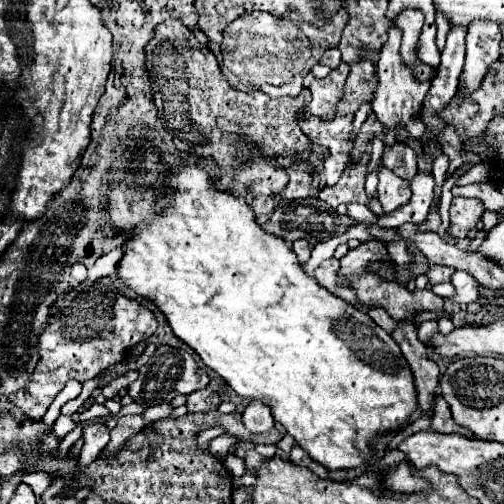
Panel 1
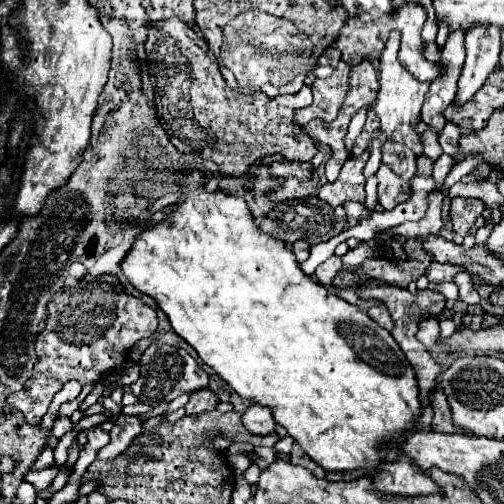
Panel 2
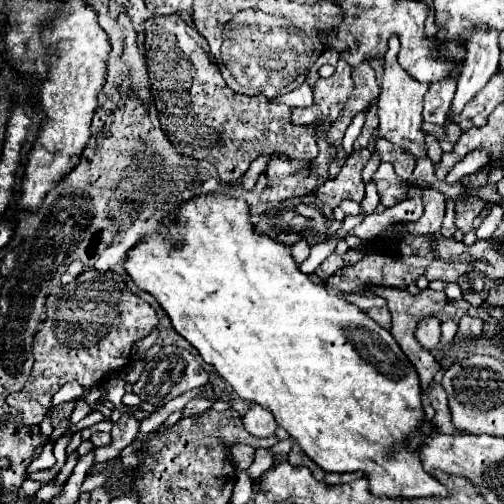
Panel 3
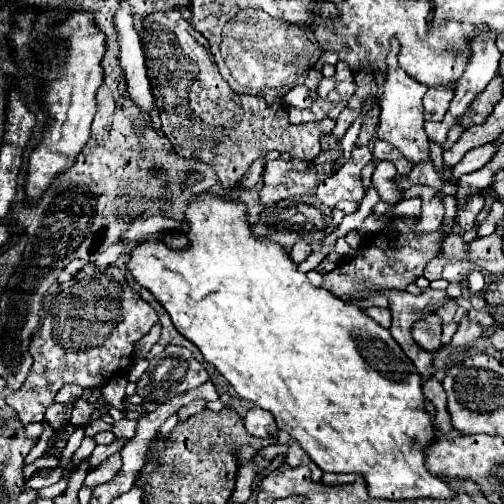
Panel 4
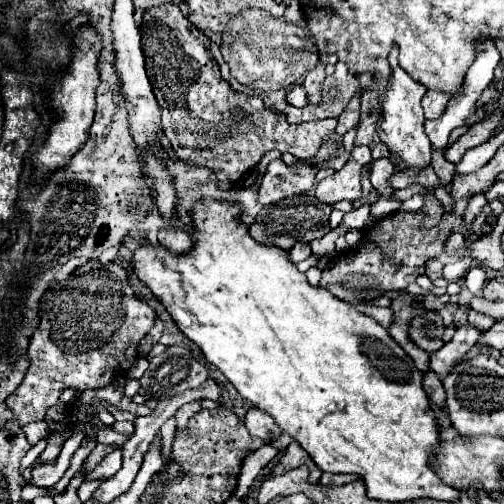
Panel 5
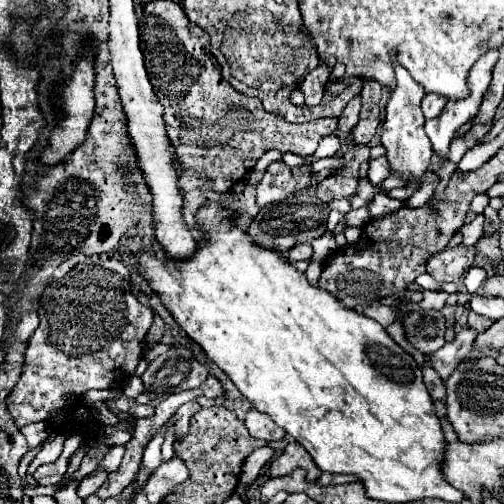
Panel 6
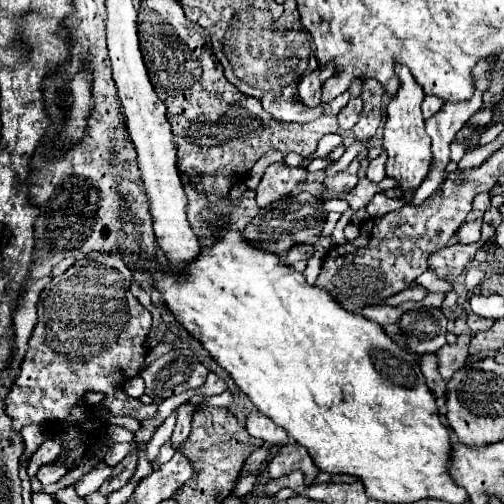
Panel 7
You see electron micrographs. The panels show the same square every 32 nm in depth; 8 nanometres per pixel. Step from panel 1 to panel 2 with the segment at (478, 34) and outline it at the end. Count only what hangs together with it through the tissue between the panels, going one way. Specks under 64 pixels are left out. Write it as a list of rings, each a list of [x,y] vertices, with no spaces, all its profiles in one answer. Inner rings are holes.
[[[476,24],[466,32],[466,62],[458,80],[454,104],[462,106],[482,88],[488,74],[496,70],[500,56],[500,28],[494,24]]]

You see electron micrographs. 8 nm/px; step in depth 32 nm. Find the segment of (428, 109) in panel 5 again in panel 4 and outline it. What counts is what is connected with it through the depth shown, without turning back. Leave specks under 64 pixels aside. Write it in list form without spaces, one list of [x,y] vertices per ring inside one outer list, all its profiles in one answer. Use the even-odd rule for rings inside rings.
[[[432,86],[423,97],[424,119],[440,122],[444,118],[444,112],[448,110],[448,104],[454,96],[454,86]]]

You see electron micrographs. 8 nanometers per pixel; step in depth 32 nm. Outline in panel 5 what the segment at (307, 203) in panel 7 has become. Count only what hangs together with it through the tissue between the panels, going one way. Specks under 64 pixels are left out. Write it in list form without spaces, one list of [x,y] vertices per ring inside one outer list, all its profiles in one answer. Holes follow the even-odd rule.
[[[298,196],[296,204],[288,204],[288,202],[278,202],[274,206],[264,206],[256,218],[256,222],[250,226],[250,236],[254,240],[260,240],[262,244],[274,244],[282,250],[290,250],[296,242],[304,240],[304,242],[312,242],[312,240],[318,240],[322,238],[326,232],[330,232],[330,224],[328,224],[328,218],[330,218],[330,212],[332,208],[326,206],[326,204],[320,204],[318,200],[314,198],[308,198],[308,196]]]

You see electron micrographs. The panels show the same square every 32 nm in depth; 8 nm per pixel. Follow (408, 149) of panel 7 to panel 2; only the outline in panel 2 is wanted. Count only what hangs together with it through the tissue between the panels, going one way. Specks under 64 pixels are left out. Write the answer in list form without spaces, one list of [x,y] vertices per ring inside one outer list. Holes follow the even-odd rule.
[[[392,32],[386,48],[380,56],[380,90],[374,102],[374,112],[380,120],[380,130],[386,138],[392,138],[394,142],[400,142],[408,148],[414,150],[416,156],[422,156],[422,142],[420,136],[414,132],[414,126],[420,122],[420,110],[422,110],[422,102],[424,102],[424,94],[428,92],[428,82],[420,82],[416,80],[398,60],[398,48],[400,48],[400,32]]]

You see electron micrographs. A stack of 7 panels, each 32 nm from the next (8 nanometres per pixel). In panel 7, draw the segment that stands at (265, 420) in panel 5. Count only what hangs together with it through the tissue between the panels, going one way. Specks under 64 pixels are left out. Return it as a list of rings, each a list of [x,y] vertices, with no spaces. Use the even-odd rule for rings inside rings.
[[[252,410],[246,418],[246,428],[254,438],[260,438],[268,444],[288,444],[288,434],[284,428],[276,426],[268,416],[258,410]]]

